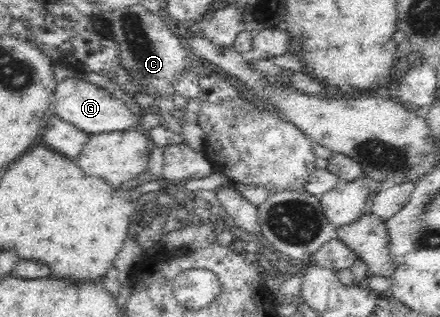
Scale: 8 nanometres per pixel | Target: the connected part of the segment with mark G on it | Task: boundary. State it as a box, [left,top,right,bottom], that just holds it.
[51,74,137,135]

